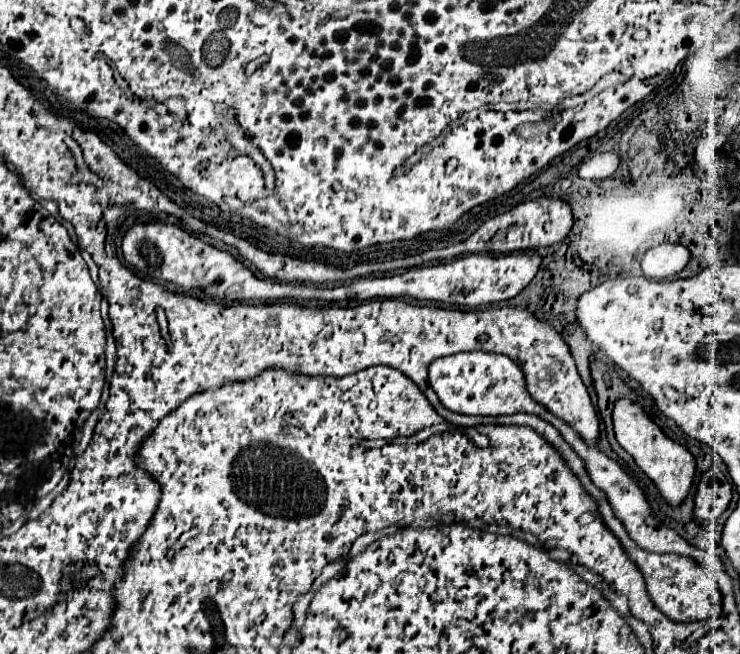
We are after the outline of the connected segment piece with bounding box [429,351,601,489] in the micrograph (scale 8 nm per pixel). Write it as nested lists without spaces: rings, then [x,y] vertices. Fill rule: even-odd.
[[[469,351],[455,353],[447,357],[439,357],[429,367],[429,383],[433,391],[439,395],[443,407],[461,415],[513,415],[513,413],[533,413],[559,429],[565,441],[585,459],[587,469],[597,469],[597,487],[601,489],[601,449],[589,447],[581,441],[581,435],[573,431],[571,425],[553,417],[541,403],[533,401],[527,391],[525,375],[521,367],[501,353],[485,353],[485,351]]]

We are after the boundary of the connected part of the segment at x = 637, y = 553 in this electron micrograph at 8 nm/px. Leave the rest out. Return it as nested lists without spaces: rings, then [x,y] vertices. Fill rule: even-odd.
[[[633,547],[627,551],[629,557],[639,565],[651,601],[661,609],[669,619],[689,623],[701,619],[713,619],[721,613],[721,587],[715,581],[713,571],[697,565],[697,561],[687,557],[677,557],[675,553],[649,553],[641,547]]]

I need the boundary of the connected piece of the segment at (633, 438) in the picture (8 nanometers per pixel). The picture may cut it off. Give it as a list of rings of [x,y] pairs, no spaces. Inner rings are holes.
[[[621,397],[615,401],[613,405],[613,429],[615,429],[615,437],[619,441],[619,445],[633,455],[635,463],[639,465],[639,469],[651,477],[659,489],[659,493],[663,495],[663,499],[671,505],[679,505],[689,489],[691,489],[691,481],[695,475],[695,459],[693,455],[681,447],[679,443],[671,441],[653,421],[651,417],[633,401],[629,401],[627,397]]]

